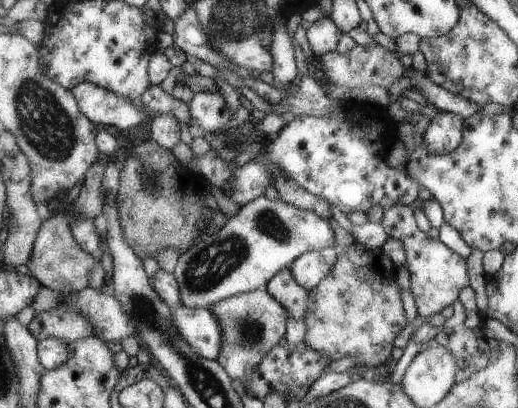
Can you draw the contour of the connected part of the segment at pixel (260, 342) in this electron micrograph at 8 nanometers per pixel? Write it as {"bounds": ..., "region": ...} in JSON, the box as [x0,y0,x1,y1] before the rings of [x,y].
{"bounds":[207,288,286,392],"region":[[[264,288],[234,294],[207,309],[217,315],[223,330],[222,349],[215,361],[242,392],[241,384],[244,383],[246,375],[260,363],[262,355],[266,355],[266,351],[280,341],[284,333],[286,313],[282,305],[277,303]]]}

